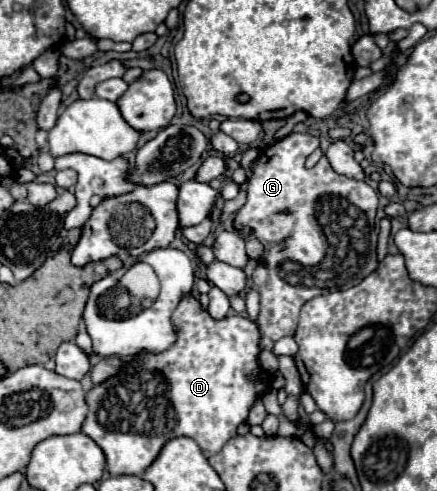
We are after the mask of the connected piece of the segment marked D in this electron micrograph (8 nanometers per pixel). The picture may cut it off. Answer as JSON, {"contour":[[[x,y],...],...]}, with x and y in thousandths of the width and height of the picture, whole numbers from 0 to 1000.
{"contour":[[[426,601],[394,637],[394,662],[407,674],[407,690],[389,711],[371,719],[316,719],[261,768],[247,768],[197,800],[201,845],[188,862],[188,882],[233,910],[252,967],[325,967],[394,890],[439,890],[462,919],[481,927],[499,923],[540,886],[545,866],[568,853],[586,813],[618,792],[618,764],[590,739],[595,674],[568,646],[526,642],[490,654],[453,609]]]}

